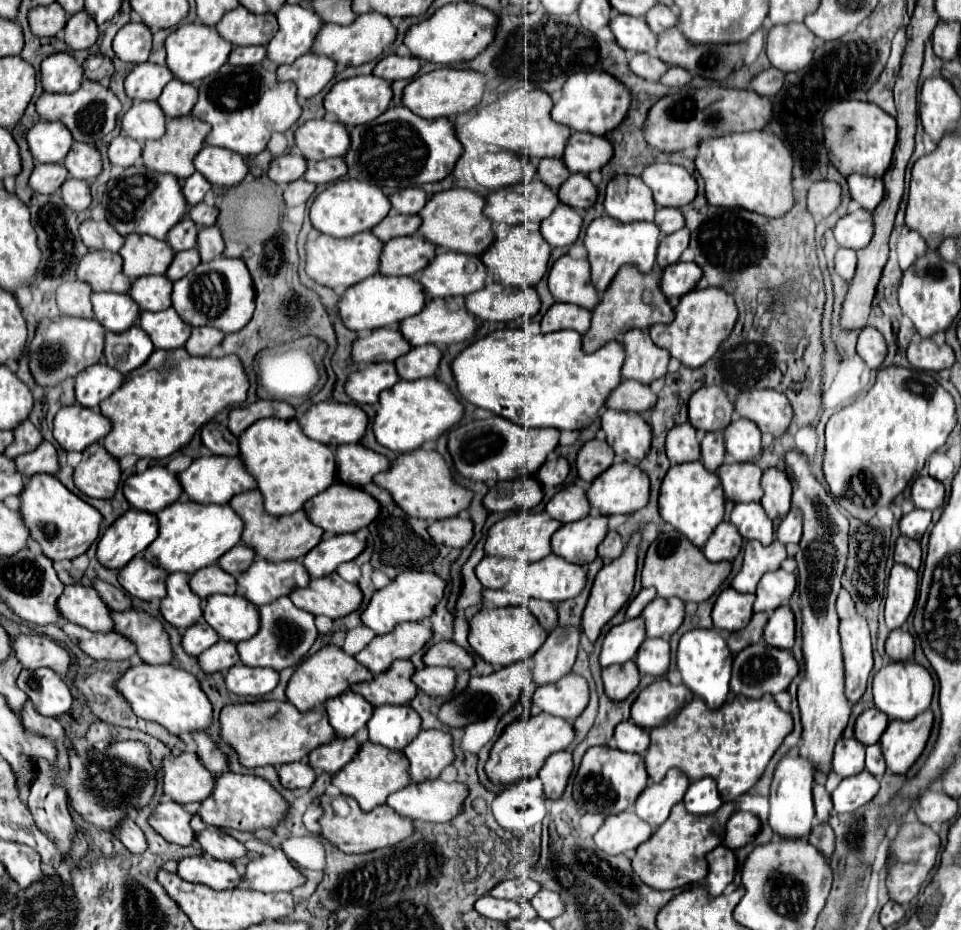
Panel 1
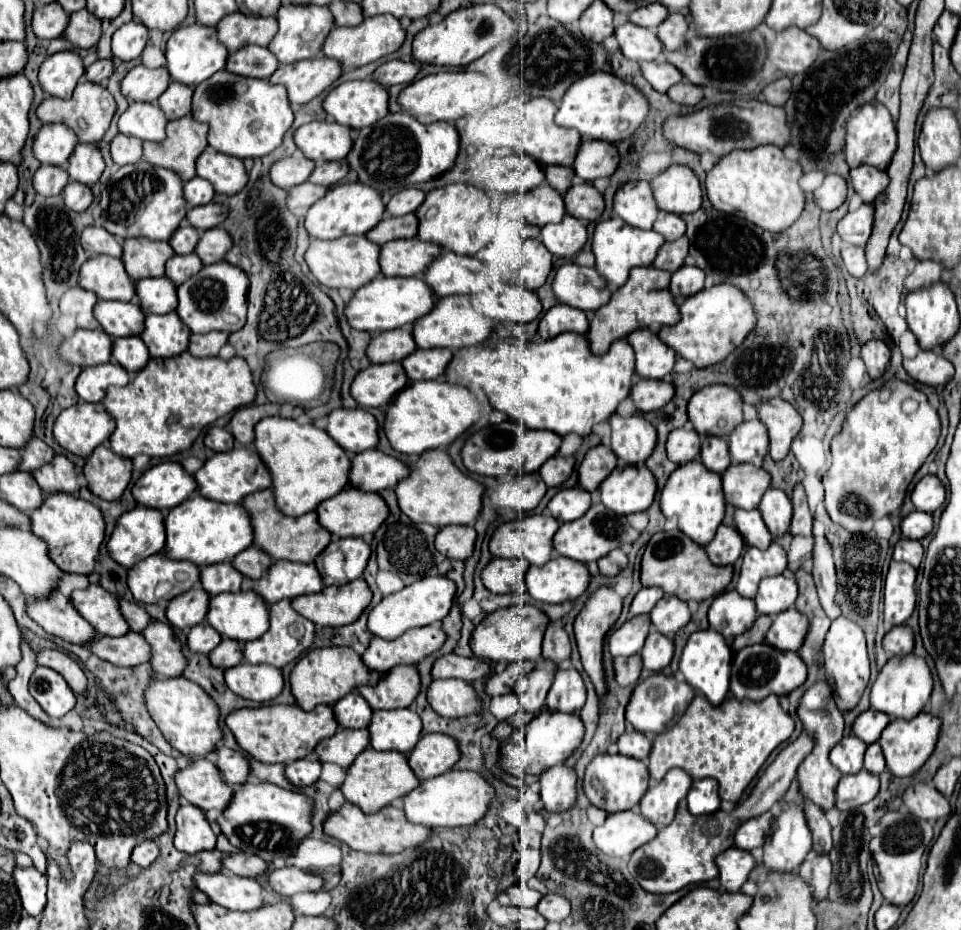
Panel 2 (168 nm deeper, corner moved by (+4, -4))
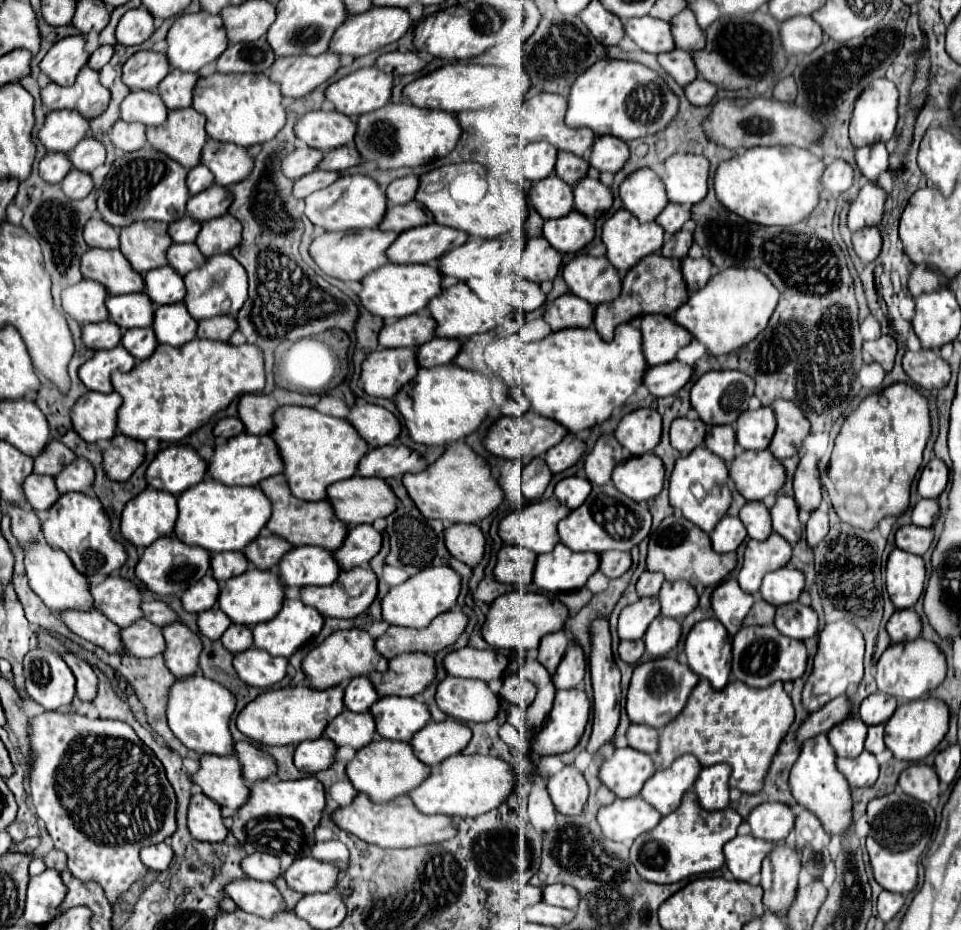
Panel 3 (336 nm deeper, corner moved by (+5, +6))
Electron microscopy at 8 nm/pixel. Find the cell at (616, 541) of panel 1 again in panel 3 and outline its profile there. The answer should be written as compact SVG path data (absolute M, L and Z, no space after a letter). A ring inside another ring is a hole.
M601 552L599 554L599 570L607 578L619 578L631 568L631 554L629 552Z

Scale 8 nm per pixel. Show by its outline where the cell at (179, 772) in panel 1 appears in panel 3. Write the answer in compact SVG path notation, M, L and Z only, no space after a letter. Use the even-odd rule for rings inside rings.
M203 754L199 764L201 766L191 776L191 780L207 798L215 800L219 806L229 806L233 810L245 804L249 788L241 776L239 760L235 756Z

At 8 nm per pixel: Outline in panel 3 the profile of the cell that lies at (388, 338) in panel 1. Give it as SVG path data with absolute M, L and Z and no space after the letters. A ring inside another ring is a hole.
M427 308L403 316L403 318L385 318L379 332L379 346L381 348L419 348L427 340L433 338L435 320L429 316Z

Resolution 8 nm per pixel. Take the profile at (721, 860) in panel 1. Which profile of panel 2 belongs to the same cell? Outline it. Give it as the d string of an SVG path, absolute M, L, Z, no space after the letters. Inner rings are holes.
M730 848L716 858L716 864L720 868L718 878L720 878L722 888L726 892L740 892L750 872L758 866L758 860L748 850Z

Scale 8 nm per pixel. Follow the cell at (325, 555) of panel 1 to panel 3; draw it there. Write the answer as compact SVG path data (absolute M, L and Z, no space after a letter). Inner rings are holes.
M371 524L351 526L339 550L333 552L341 570L351 570L369 562L381 550L381 534Z

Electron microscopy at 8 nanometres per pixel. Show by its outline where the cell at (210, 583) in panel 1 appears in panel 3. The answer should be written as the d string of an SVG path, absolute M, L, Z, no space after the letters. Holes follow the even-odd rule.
M217 552L211 556L213 578L219 584L225 584L229 578L243 574L247 568L249 568L249 562L243 556L243 552Z

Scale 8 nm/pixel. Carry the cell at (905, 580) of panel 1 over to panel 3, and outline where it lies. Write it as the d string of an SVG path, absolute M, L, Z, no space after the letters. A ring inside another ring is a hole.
M895 548L887 560L887 592L897 610L911 608L925 586L925 562L921 556Z

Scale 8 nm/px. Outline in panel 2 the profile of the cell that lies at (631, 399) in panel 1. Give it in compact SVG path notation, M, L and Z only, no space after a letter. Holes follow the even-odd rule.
M640 378L630 390L630 398L634 400L636 408L642 412L650 412L666 406L672 396L674 396L674 386L664 380Z

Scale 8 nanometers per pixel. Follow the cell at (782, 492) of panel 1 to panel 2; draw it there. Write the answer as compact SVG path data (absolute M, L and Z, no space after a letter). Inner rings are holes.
M770 488L764 494L758 510L760 510L762 520L766 522L772 538L780 538L780 536L784 536L784 534L790 532L792 502L790 502L790 498L782 490Z

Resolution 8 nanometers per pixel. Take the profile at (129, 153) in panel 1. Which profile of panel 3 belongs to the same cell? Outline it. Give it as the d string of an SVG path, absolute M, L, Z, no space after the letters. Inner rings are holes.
M117 120L109 132L109 140L119 152L135 152L145 144L145 126Z

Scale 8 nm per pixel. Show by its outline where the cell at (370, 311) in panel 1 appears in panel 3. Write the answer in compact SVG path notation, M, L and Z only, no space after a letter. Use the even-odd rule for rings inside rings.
M385 264L363 278L363 290L357 294L361 306L379 318L403 318L427 308L429 300L441 294L441 274L429 264Z

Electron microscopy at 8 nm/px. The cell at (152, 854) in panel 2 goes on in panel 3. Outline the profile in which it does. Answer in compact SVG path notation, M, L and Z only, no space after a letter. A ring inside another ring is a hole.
M159 842L159 844L153 844L153 846L145 846L143 852L141 852L141 862L147 868L153 868L155 872L167 870L171 860L173 860L173 850L165 842Z

